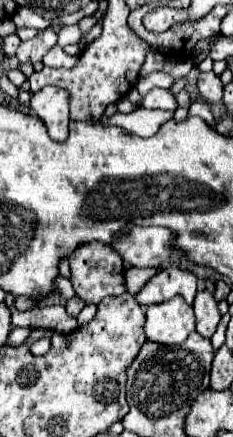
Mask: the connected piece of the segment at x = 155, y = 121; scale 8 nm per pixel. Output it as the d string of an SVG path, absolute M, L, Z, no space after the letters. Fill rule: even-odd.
M139 107L133 113L127 113L127 115L125 113L115 113L113 117L103 116L100 122L104 126L123 127L127 133L133 133L133 135L139 135L139 137L151 137L169 119L173 119L173 113L151 111L151 109Z

